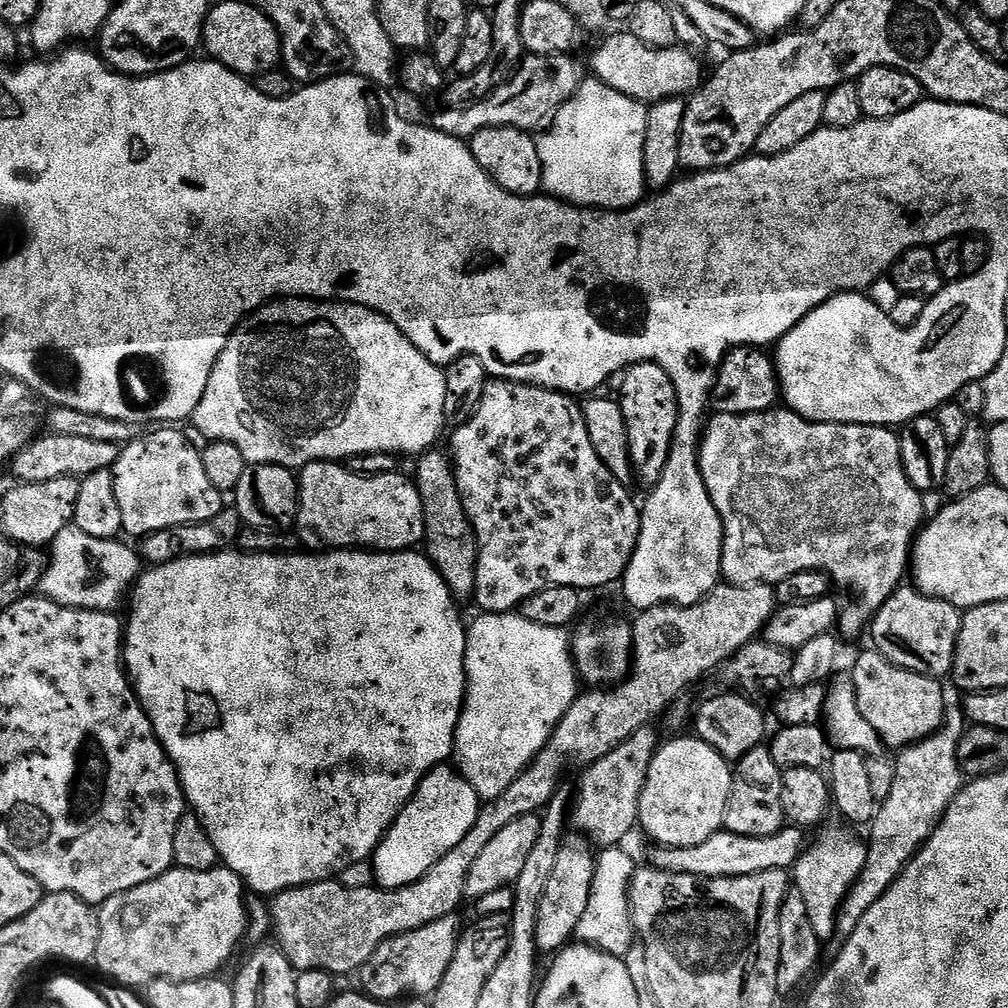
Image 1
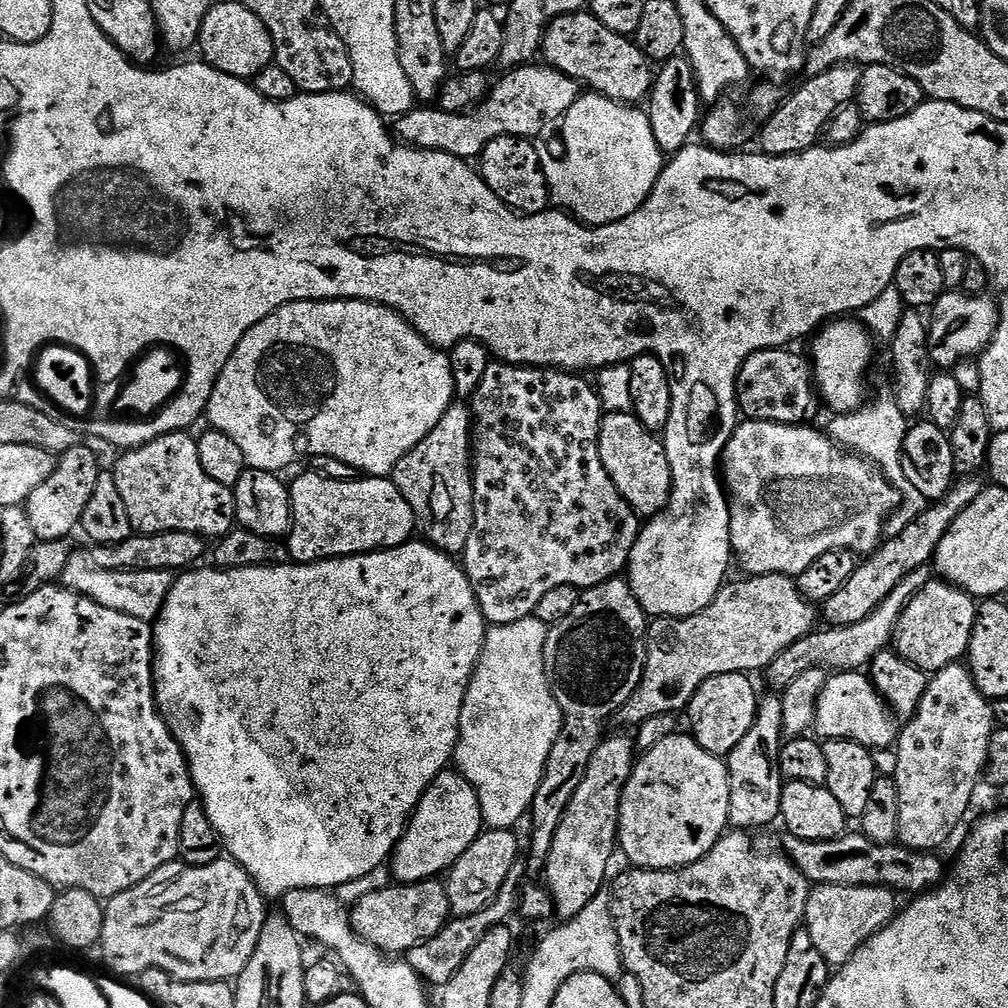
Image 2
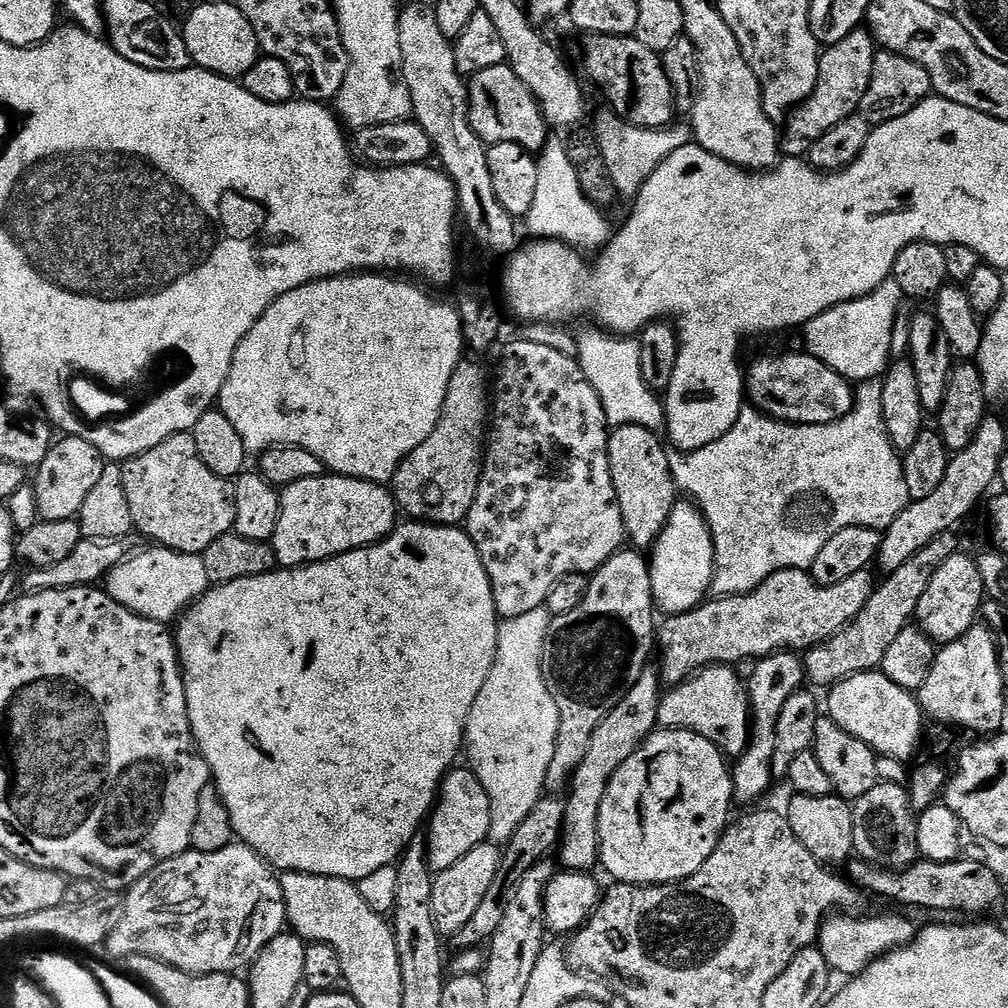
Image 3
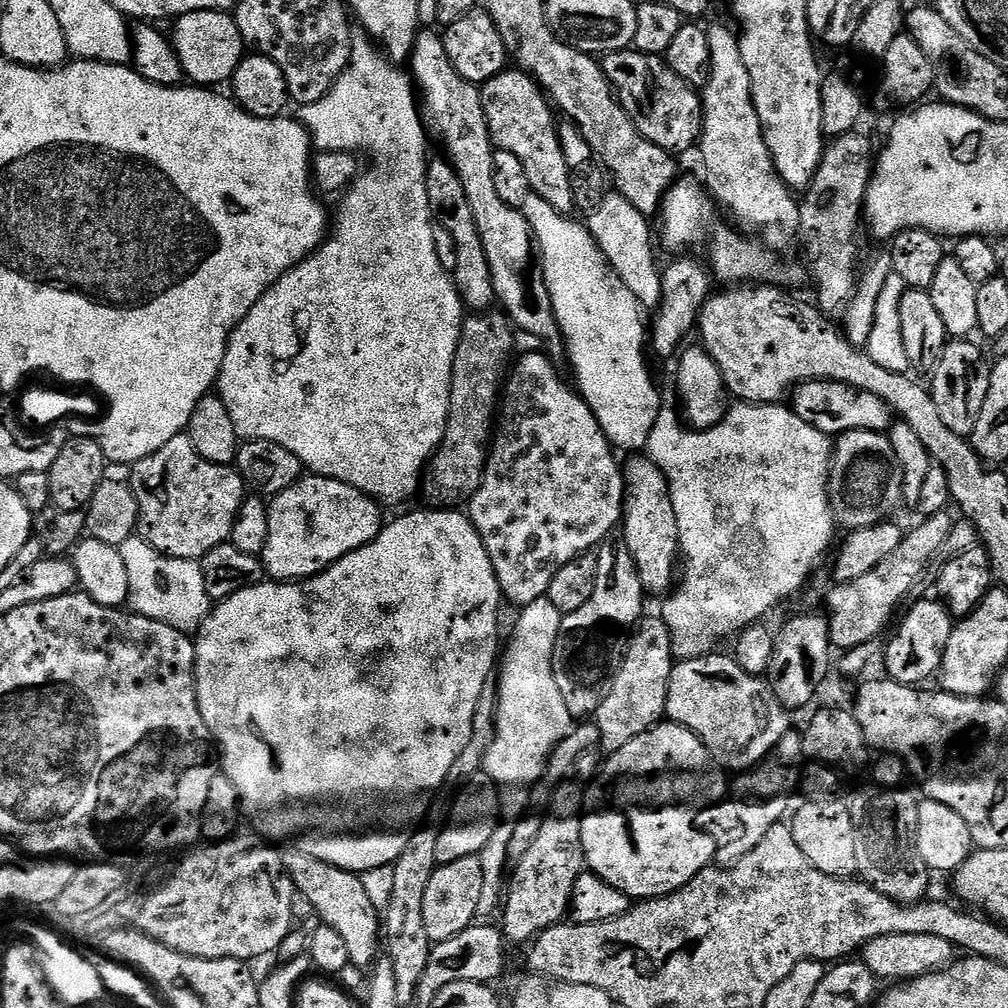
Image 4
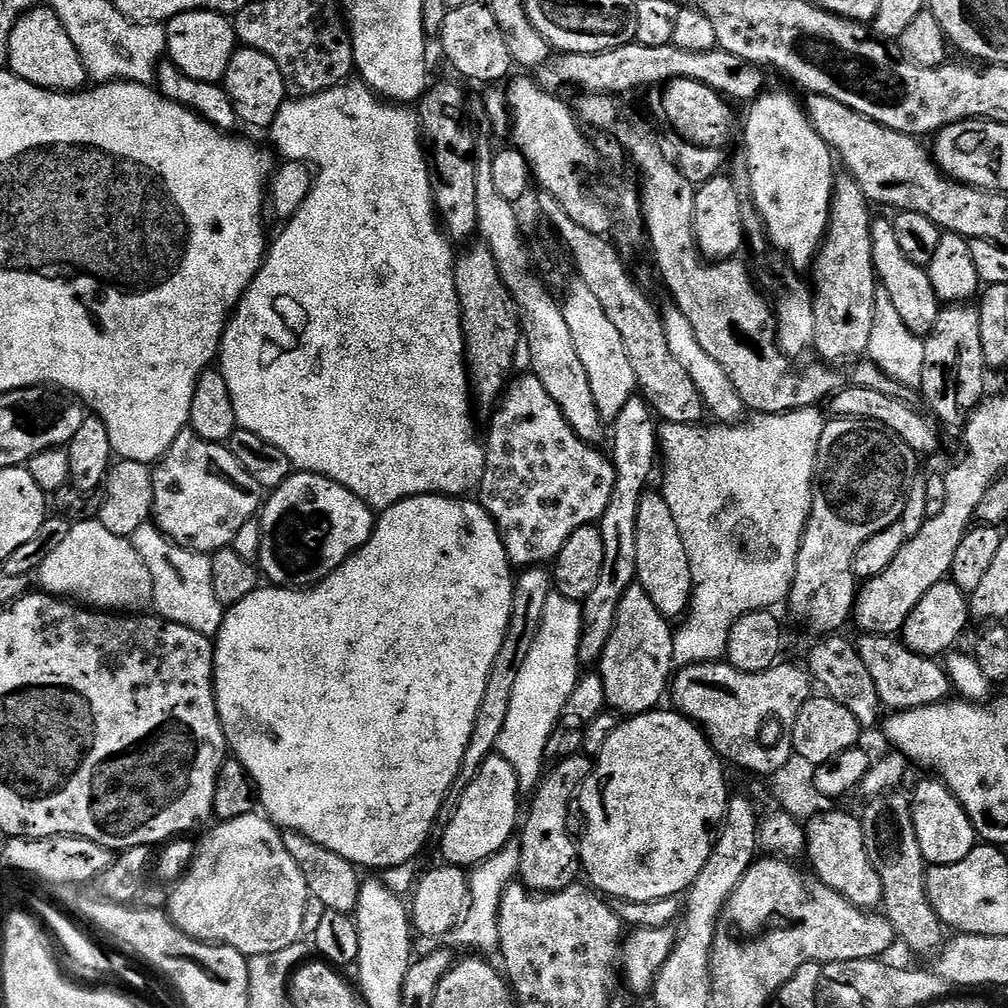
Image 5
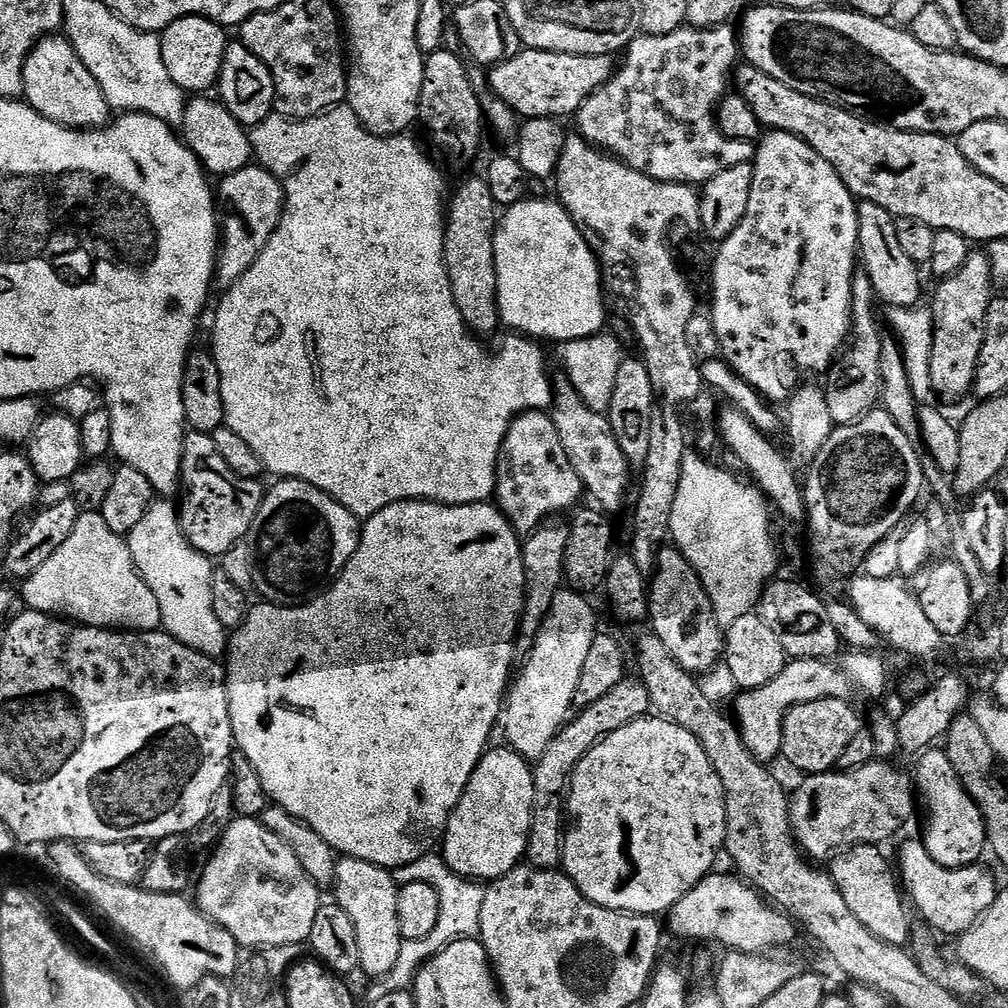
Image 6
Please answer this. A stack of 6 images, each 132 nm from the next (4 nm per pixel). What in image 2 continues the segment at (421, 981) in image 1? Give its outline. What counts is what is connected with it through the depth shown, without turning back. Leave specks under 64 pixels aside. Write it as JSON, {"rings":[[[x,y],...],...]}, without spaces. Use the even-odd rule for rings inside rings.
{"rings":[[[517,862],[510,870],[510,874],[506,874],[506,882],[502,882],[502,890],[498,890],[496,897],[482,910],[478,910],[478,914],[449,919],[444,928],[438,930],[438,934],[434,934],[434,938],[430,938],[424,944],[414,946],[407,952],[406,961],[409,966],[427,985],[448,984],[450,978],[454,978],[454,974],[458,974],[458,970],[462,970],[462,962],[466,962],[466,958],[470,958],[470,950],[474,950],[474,946],[478,946],[478,942],[482,942],[482,938],[486,938],[486,934],[490,930],[494,930],[500,924],[508,924],[515,912],[517,915],[522,904],[524,880],[526,881],[525,865]]]}

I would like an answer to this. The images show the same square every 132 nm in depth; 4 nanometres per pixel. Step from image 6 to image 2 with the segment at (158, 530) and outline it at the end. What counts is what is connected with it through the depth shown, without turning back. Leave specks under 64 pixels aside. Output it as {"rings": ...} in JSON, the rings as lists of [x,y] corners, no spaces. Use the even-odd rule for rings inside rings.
{"rings":[[[76,550],[73,551],[70,562],[66,562],[62,584],[63,587],[71,588],[73,592],[89,596],[91,600],[102,606],[110,606],[110,610],[118,610],[122,614],[130,614],[134,618],[152,622],[159,617],[164,608],[166,598],[172,589],[173,579],[173,573],[149,568],[141,572],[93,568],[86,559],[85,553],[83,556],[80,550]]]}

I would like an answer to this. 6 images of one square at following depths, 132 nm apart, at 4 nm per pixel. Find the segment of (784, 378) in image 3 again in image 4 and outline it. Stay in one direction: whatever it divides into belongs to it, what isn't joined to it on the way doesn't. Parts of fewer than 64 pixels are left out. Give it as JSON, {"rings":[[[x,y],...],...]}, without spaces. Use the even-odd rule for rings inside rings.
{"rings":[[[806,380],[796,385],[790,396],[790,404],[802,419],[829,434],[848,432],[851,428],[887,433],[894,423],[894,413],[888,407],[887,400],[838,380]]]}

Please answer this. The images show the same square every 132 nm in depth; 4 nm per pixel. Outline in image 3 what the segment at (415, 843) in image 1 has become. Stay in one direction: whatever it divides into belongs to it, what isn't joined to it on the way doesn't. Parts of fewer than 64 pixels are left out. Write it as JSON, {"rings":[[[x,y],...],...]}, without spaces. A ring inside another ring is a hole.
{"rings":[[[456,766],[440,782],[438,799],[426,824],[428,865],[433,873],[450,870],[458,858],[466,858],[474,846],[488,840],[490,830],[490,798],[482,790],[482,782],[472,773],[471,767]]]}

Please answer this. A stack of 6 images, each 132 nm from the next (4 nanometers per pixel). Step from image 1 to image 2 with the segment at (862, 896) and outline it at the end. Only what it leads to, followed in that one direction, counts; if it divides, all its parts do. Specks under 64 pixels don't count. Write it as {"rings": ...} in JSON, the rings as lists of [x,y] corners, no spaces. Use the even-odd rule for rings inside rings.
{"rings":[[[957,662],[946,666],[942,670],[931,673],[928,685],[926,686],[926,694],[922,694],[922,702],[918,706],[916,715],[911,717],[911,719],[901,727],[900,735],[894,745],[894,751],[898,760],[898,768],[894,777],[896,785],[898,786],[898,830],[900,831],[898,840],[903,847],[913,848],[915,852],[936,852],[955,834],[956,827],[963,822],[964,815],[967,814],[968,807],[972,804],[972,795],[976,792],[976,783],[979,782],[980,776],[982,780],[982,777],[985,775],[988,767],[988,747],[992,741],[992,733],[996,731],[997,727],[998,721],[993,705],[990,703],[988,697],[980,693],[972,677],[972,671],[970,671],[967,666]]]}

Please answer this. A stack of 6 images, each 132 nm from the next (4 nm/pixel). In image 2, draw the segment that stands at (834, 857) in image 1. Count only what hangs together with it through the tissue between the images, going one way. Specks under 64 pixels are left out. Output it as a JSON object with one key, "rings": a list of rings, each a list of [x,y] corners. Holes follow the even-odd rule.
{"rings":[[[817,884],[808,894],[804,924],[818,954],[822,954],[830,966],[843,966],[875,932],[887,928],[898,915],[896,900],[897,893],[891,888]]]}

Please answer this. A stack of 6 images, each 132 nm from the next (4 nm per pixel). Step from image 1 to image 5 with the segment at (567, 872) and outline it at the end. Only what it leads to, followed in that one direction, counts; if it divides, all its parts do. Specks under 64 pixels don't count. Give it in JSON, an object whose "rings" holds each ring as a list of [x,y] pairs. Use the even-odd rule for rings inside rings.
{"rings":[[[638,582],[627,588],[619,602],[614,630],[598,661],[607,707],[622,716],[634,717],[655,709],[670,686],[674,670],[671,621],[654,606]]]}

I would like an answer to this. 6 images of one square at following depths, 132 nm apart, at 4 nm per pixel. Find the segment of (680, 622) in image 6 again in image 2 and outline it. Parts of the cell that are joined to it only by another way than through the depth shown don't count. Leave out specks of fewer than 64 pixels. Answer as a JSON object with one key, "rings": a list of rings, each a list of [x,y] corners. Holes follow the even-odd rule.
{"rings":[[[604,412],[601,415],[598,454],[602,454],[602,466],[606,474],[610,474],[610,482],[614,482],[618,494],[622,494],[637,516],[654,517],[668,504],[672,475],[664,441],[657,433],[642,426],[635,412]]]}

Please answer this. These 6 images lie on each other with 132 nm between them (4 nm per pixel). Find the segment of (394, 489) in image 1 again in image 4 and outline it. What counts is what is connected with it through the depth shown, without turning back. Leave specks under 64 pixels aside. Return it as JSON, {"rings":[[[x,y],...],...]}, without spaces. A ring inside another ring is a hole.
{"rings":[[[305,475],[294,486],[271,497],[268,504],[270,534],[268,535],[268,547],[262,553],[265,573],[276,582],[299,582],[310,576],[316,576],[346,554],[369,544],[380,533],[382,527],[380,511],[382,508],[377,501],[346,482],[329,476]]]}

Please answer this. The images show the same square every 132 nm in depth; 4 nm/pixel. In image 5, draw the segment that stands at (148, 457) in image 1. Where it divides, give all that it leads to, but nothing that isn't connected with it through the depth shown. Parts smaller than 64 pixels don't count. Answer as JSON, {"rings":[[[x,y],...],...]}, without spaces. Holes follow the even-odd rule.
{"rings":[[[191,430],[182,431],[174,438],[150,473],[151,519],[169,540],[193,552],[211,554],[229,547],[238,530],[262,508],[260,484],[242,470],[231,450],[223,443],[203,440]]]}

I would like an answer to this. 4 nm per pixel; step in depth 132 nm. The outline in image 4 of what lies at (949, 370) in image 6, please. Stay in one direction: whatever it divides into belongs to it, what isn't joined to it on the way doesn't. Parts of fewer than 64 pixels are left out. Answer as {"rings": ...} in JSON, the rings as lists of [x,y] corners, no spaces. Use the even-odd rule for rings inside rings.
{"rings":[[[972,338],[949,339],[940,361],[931,369],[930,391],[934,406],[938,406],[941,417],[954,430],[954,434],[965,438],[971,437],[978,414],[986,402],[986,390],[990,390],[992,364],[984,357],[984,352]]]}

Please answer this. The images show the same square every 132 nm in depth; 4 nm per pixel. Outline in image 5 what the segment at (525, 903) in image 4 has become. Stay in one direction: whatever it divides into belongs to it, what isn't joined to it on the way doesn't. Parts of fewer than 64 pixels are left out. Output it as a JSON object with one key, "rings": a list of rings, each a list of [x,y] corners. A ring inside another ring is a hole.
{"rings":[[[565,755],[543,773],[542,779],[531,793],[532,805],[527,805],[522,827],[518,832],[520,845],[519,883],[525,884],[536,894],[560,892],[563,888],[577,883],[581,875],[580,849],[577,841],[572,841],[568,829],[568,807],[573,807],[584,779],[592,773],[593,761],[584,756]]]}

